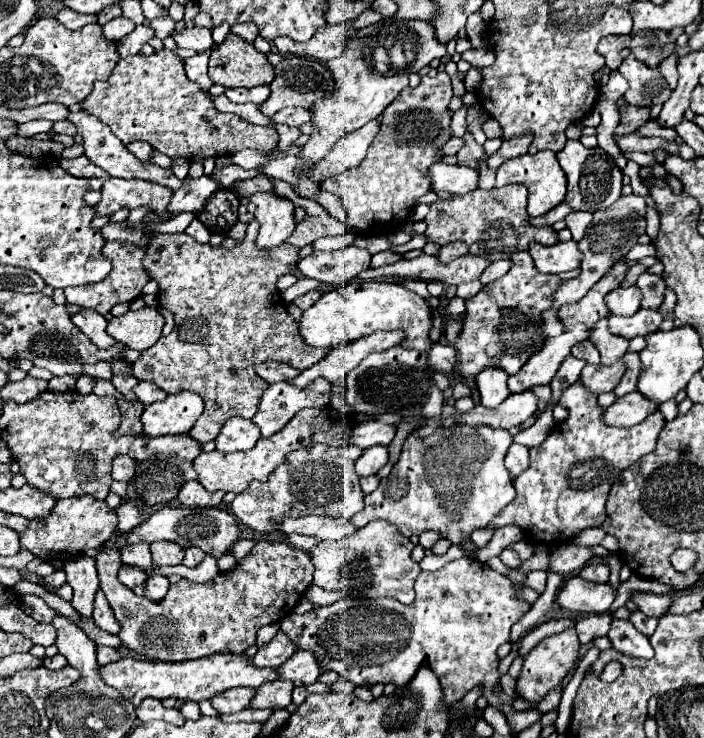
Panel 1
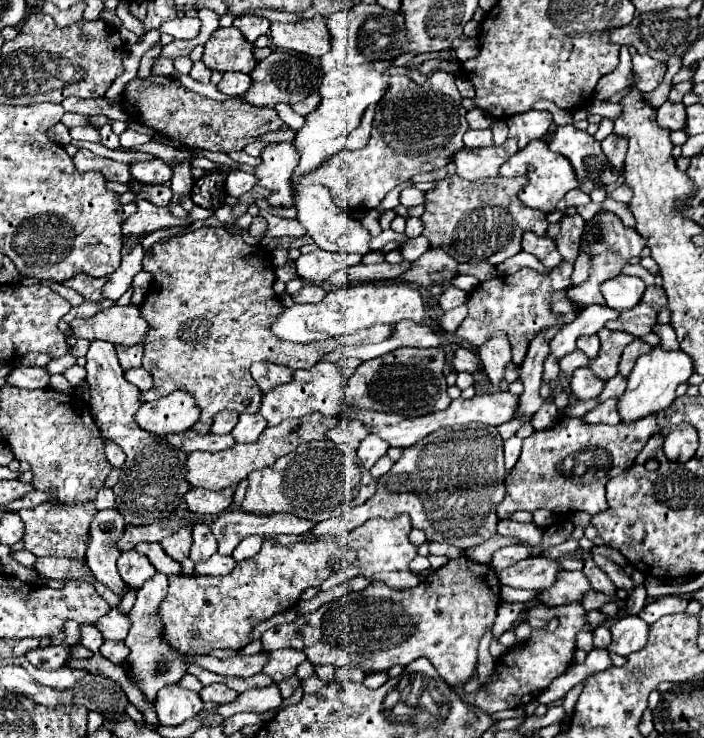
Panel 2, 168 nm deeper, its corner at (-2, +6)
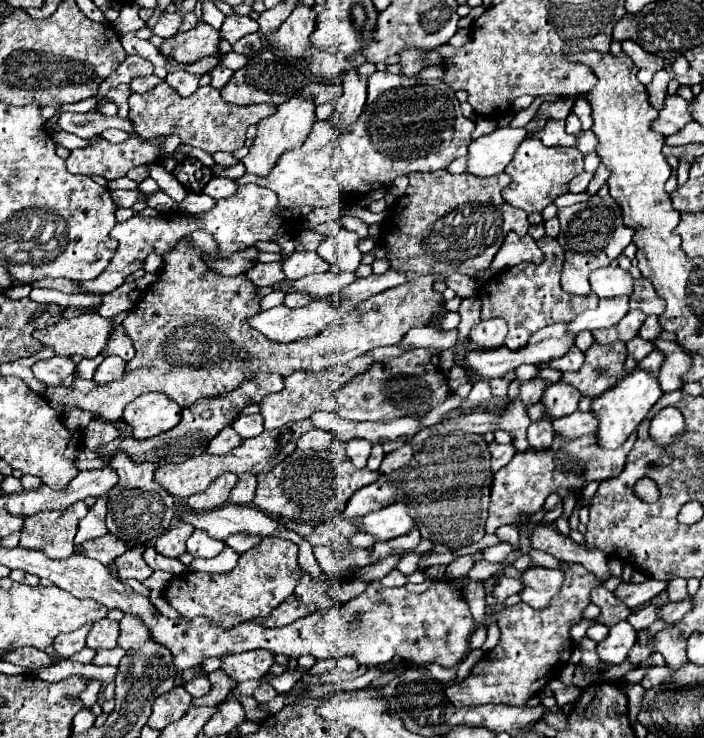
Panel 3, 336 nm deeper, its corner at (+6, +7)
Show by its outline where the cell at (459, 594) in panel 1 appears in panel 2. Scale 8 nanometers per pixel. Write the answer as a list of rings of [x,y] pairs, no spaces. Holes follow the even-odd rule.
[[[460,556],[448,560],[448,564],[434,570],[410,590],[396,592],[382,582],[374,582],[362,592],[348,592],[346,596],[320,606],[320,610],[312,614],[302,614],[288,626],[274,626],[262,634],[262,650],[296,648],[304,650],[314,666],[332,664],[336,668],[360,668],[366,674],[386,672],[396,664],[408,666],[412,660],[424,656],[436,666],[438,674],[448,682],[448,686],[464,686],[476,674],[478,642],[488,630],[492,630],[498,606],[500,582],[492,566]]]

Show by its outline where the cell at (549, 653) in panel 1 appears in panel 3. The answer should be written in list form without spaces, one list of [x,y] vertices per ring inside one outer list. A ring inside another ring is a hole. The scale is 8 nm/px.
[[[564,563],[560,571],[564,573],[564,585],[548,609],[536,611],[530,605],[518,603],[514,607],[502,607],[496,613],[496,623],[502,631],[498,645],[484,653],[484,657],[474,665],[472,673],[462,683],[446,687],[446,697],[454,707],[472,707],[484,703],[526,705],[528,699],[538,695],[568,665],[574,651],[570,629],[582,621],[582,611],[590,605],[590,591],[592,587],[602,585],[602,581],[592,577],[592,573],[578,563]]]

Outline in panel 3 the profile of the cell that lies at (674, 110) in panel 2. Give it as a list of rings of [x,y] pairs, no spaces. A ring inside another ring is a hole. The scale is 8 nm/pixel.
[[[660,69],[660,71],[656,73],[656,77],[646,85],[650,103],[652,103],[654,109],[662,109],[664,99],[666,99],[666,87],[668,87],[668,81],[670,81],[668,71],[666,71],[666,69]]]

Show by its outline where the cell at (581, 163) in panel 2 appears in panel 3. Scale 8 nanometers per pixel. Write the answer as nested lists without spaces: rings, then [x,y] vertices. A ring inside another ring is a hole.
[[[548,119],[546,125],[536,133],[536,137],[546,145],[546,147],[556,147],[556,145],[574,145],[576,147],[576,137],[568,135],[564,131],[564,121]]]

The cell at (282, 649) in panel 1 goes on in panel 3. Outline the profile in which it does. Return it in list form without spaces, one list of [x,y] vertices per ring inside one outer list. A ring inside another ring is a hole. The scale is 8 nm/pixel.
[[[220,669],[210,673],[210,683],[212,683],[210,693],[204,695],[204,697],[200,697],[200,699],[192,699],[192,705],[190,705],[190,707],[200,707],[200,705],[220,705],[220,703],[230,695],[230,687],[234,685],[234,681],[232,681],[226,673],[222,673]]]

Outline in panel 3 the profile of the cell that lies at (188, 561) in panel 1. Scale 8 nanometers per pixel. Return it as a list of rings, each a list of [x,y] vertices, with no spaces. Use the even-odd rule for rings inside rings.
[[[196,529],[188,539],[188,553],[192,553],[194,557],[210,559],[210,557],[216,557],[224,547],[226,547],[224,541],[216,541],[216,539],[208,537],[208,533],[204,533],[200,529]]]

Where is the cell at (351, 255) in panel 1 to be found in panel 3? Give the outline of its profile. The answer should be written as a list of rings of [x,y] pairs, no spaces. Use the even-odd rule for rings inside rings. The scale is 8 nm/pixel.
[[[294,251],[288,259],[284,259],[282,263],[282,271],[286,275],[286,279],[300,279],[312,273],[324,273],[328,271],[328,263],[322,261],[322,257],[318,257],[316,251]]]

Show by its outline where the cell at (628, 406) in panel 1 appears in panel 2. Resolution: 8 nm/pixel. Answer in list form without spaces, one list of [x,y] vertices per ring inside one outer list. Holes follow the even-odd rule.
[[[610,398],[610,400],[602,402],[598,408],[590,410],[584,416],[584,420],[592,422],[592,424],[618,424],[620,422],[620,414],[616,414],[616,400]]]

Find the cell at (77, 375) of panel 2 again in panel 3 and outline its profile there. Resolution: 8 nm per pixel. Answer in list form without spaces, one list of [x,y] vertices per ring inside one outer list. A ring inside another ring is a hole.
[[[94,357],[94,359],[82,359],[82,363],[78,365],[78,373],[84,379],[92,379],[96,367],[100,365],[100,361],[104,361],[104,357]]]

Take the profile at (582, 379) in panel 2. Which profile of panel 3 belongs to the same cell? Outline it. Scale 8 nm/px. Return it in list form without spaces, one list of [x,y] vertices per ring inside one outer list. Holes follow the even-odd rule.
[[[554,383],[542,395],[542,403],[546,407],[542,419],[554,421],[558,417],[570,415],[578,409],[578,401],[580,401],[580,391],[576,391],[572,385],[566,383]]]

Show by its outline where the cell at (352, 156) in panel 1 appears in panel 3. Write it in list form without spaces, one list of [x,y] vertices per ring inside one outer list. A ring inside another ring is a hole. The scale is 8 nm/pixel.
[[[350,69],[350,73],[344,75],[344,95],[336,103],[334,117],[338,119],[338,129],[344,131],[350,127],[356,117],[362,113],[362,107],[367,100],[367,85],[360,81],[358,71]]]

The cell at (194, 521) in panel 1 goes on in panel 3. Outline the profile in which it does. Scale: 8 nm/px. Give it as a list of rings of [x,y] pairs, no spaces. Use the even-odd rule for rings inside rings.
[[[104,535],[100,539],[90,539],[84,545],[78,545],[78,551],[84,557],[96,559],[102,565],[108,565],[110,561],[114,561],[116,557],[120,557],[122,553],[126,553],[128,545],[124,545],[122,541],[118,541],[114,535]]]

